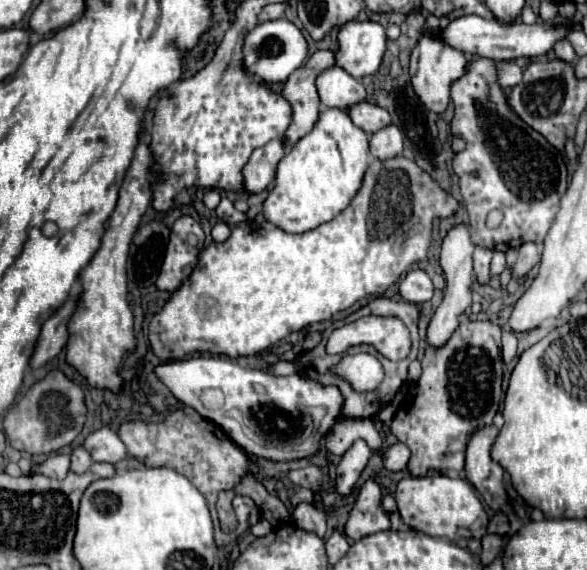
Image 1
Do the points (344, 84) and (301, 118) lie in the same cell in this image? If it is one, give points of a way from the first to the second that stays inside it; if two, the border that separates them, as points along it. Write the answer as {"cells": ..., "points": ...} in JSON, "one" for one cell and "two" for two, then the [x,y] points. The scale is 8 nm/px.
{"cells":"two","points":[[322,108],[317,93],[315,81],[316,78],[320,75],[320,72],[323,72],[326,68],[335,65]]}

